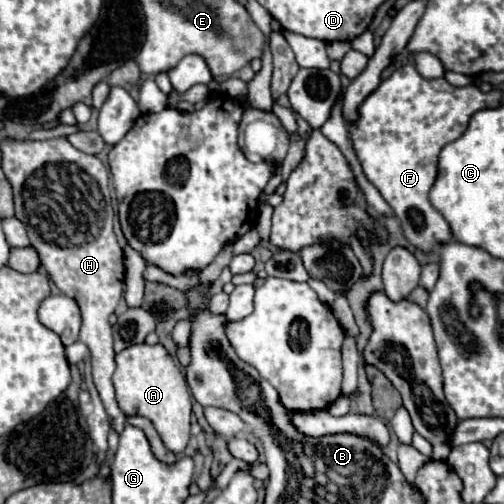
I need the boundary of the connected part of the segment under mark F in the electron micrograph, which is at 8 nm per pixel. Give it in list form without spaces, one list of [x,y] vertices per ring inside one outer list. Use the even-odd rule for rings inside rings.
[[[400,67],[388,77],[362,105],[360,105],[360,121],[350,125],[350,139],[356,149],[356,155],[364,167],[364,175],[370,183],[378,187],[386,203],[392,207],[394,215],[400,221],[404,237],[424,253],[430,253],[438,245],[452,241],[452,231],[448,221],[432,207],[428,199],[428,191],[434,185],[438,173],[438,153],[444,145],[458,139],[466,127],[470,117],[480,109],[500,107],[502,93],[492,89],[490,93],[480,91],[476,85],[454,87],[444,77],[440,79],[424,79],[416,67]]]

